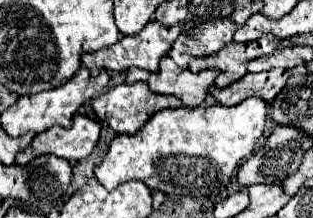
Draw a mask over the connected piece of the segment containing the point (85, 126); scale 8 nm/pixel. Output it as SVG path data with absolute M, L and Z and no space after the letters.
M76 114L68 130L62 126L54 126L42 134L36 134L30 146L16 156L16 164L28 164L40 154L54 154L66 158L68 162L78 162L94 150L98 136L100 124L82 114Z

